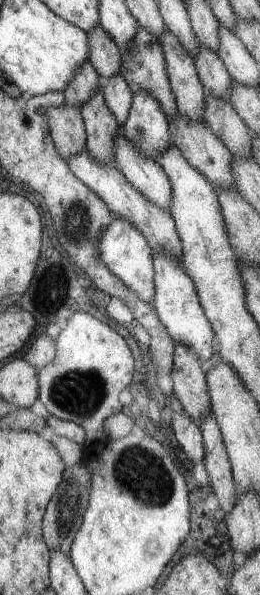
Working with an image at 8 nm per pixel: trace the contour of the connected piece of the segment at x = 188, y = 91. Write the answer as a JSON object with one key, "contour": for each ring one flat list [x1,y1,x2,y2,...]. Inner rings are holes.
{"contour":[[163,31,159,40,166,61,171,91,175,97,178,114,191,121,203,123,206,91,201,85,194,59,183,49,171,31]]}

